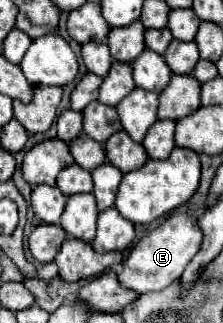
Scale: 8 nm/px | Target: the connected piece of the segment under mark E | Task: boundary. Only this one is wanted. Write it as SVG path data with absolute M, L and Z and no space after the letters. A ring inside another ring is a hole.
M174 213L162 225L158 225L154 231L150 231L146 237L142 237L136 243L130 257L124 261L124 267L118 273L118 279L124 287L134 289L136 293L162 291L180 279L186 265L200 251L202 241L204 237L202 237L202 229L198 227L198 221L190 215Z

